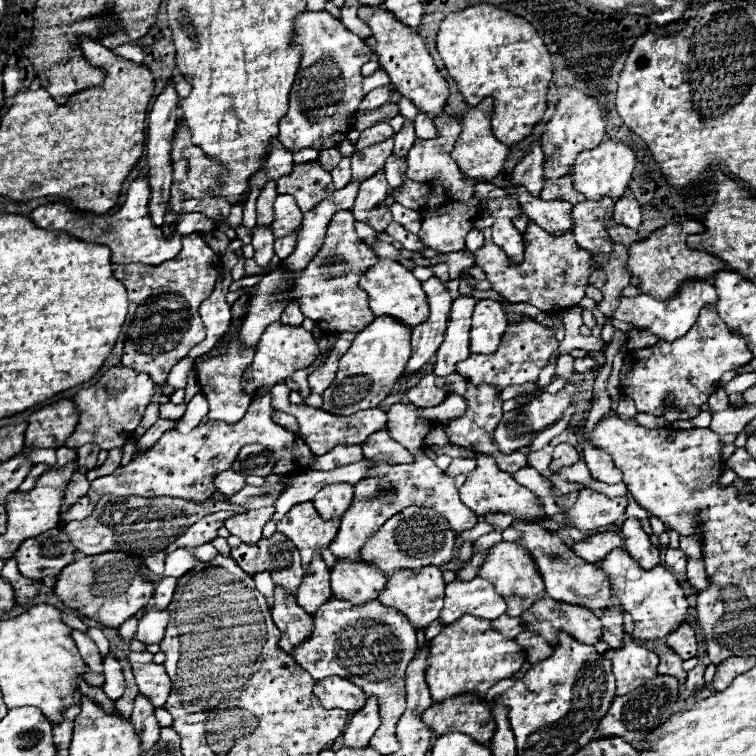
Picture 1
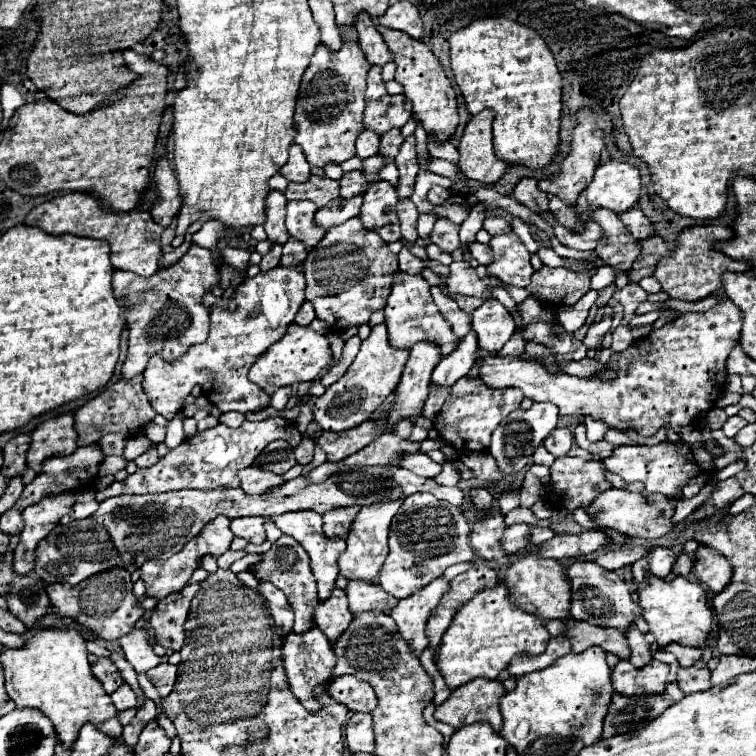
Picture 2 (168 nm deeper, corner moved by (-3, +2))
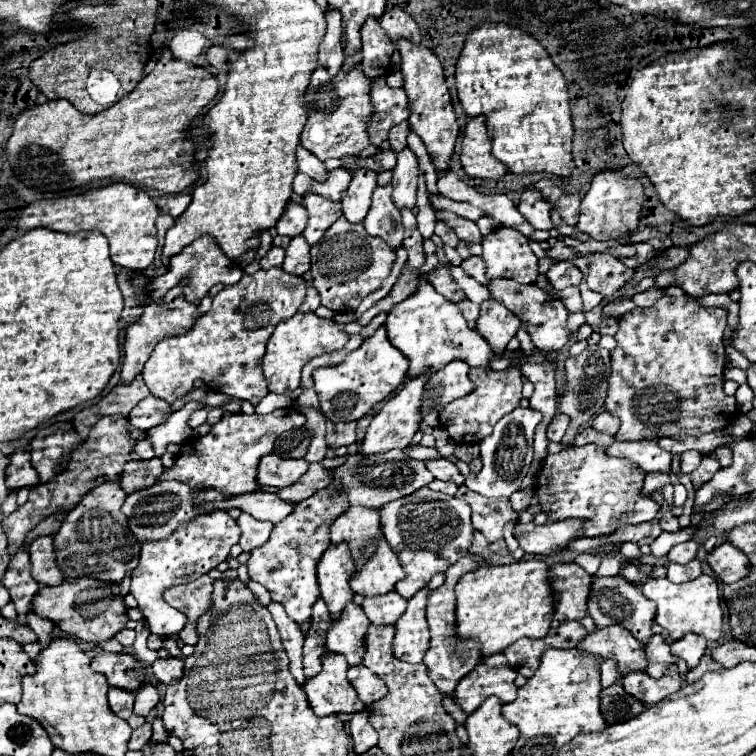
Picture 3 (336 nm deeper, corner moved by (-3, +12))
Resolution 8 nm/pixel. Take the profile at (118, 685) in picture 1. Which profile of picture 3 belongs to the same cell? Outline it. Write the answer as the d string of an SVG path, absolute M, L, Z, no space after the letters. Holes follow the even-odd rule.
M110 688L108 692L110 708L116 712L116 716L122 716L122 720L128 720L134 706L134 692L124 692L120 688Z

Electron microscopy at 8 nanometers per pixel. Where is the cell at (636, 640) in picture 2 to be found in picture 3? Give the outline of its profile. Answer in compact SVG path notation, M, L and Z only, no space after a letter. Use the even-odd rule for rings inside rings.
M660 634L652 636L652 640L646 644L644 650L646 650L646 658L648 658L648 674L654 680L658 680L658 676L662 676L670 664L678 662L678 658L672 656L666 638Z

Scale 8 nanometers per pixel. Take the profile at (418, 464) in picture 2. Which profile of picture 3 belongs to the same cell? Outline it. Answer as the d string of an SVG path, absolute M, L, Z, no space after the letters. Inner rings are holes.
M440 458L440 460L428 460L426 466L428 466L428 470L434 474L434 478L438 478L438 480L454 482L456 486L462 486L462 484L464 484L464 476L458 472L456 464L452 464L452 462L446 460L446 458Z

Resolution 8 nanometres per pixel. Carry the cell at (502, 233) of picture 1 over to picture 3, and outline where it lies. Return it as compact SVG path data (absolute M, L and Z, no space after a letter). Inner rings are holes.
M498 228L482 238L480 258L486 264L488 280L510 278L532 284L538 278L538 258L528 246L528 238L514 228Z

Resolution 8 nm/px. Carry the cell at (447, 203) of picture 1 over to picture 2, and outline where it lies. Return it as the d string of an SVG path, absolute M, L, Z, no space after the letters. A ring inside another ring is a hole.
M438 218L434 224L434 230L430 234L430 240L436 246L440 246L444 252L454 252L456 248L460 248L458 230L460 230L460 226L448 222L446 218Z

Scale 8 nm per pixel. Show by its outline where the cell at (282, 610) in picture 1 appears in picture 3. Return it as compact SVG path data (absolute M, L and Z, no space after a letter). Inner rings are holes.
M328 652L322 656L322 672L304 684L304 692L316 716L356 714L366 710L364 702L348 682L346 672L348 662L344 656Z

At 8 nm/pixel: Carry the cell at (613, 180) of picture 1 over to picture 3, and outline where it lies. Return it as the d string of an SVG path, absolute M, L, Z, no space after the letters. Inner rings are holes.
M608 170L594 176L590 190L582 198L578 230L586 232L594 240L620 240L626 234L632 234L638 226L640 206L644 200L642 184L634 178L628 178L620 170Z

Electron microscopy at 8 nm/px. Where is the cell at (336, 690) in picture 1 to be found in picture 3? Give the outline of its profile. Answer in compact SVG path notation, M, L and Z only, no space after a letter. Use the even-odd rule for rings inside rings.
M352 666L348 670L348 680L356 688L360 700L366 706L370 706L372 702L384 698L386 692L388 692L386 684L374 672L370 672L366 666Z

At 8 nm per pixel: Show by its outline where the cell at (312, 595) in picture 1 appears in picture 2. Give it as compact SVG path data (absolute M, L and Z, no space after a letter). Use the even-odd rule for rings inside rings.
M332 588L328 600L316 604L314 624L326 634L330 642L334 642L348 628L350 620L352 620L352 612L348 610L346 594L340 588Z

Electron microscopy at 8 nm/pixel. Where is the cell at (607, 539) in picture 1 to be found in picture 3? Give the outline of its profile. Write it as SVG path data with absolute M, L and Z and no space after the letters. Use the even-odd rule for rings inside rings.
M562 520L548 524L518 524L514 538L526 554L554 554L566 548L582 526L582 520Z

